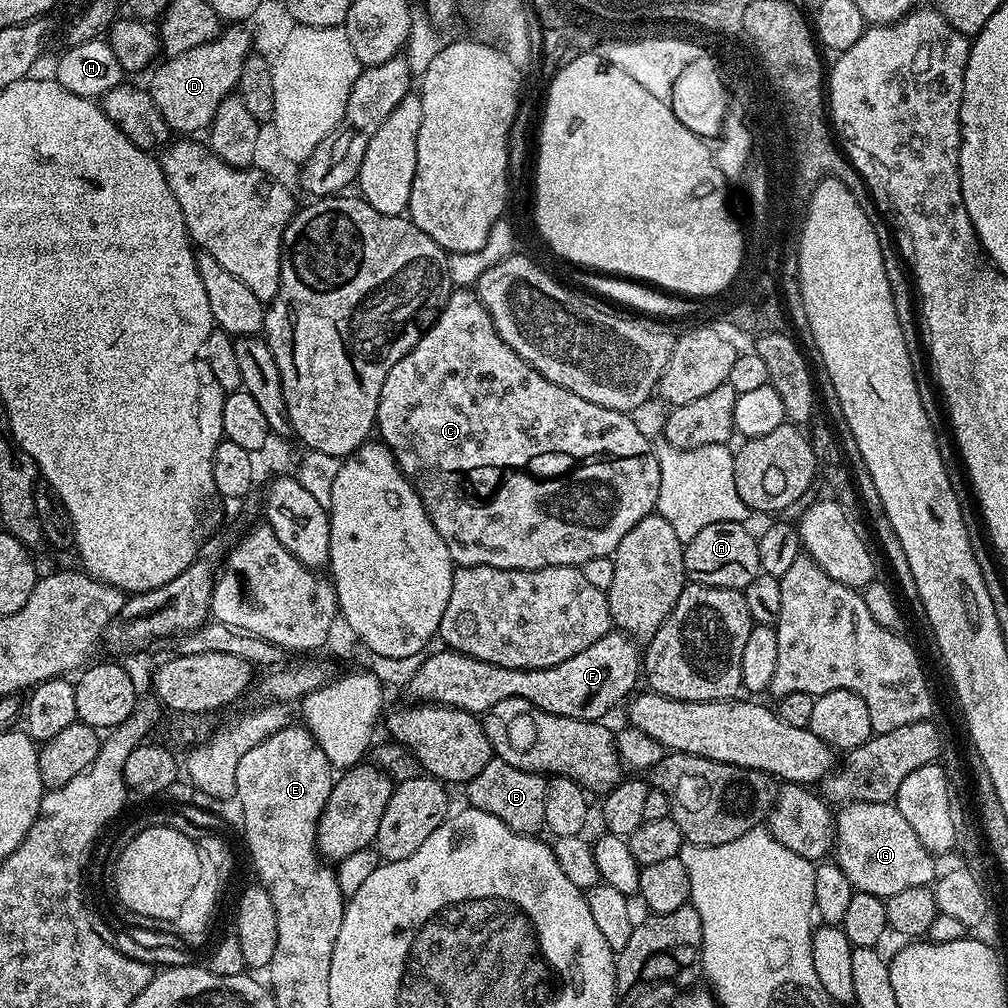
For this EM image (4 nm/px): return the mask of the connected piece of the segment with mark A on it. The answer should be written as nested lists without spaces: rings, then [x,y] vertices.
[[[738,520],[730,522],[714,522],[710,526],[702,526],[694,538],[684,544],[684,570],[687,579],[693,584],[705,584],[707,588],[734,588],[742,590],[754,582],[756,576],[761,575],[760,546],[755,535],[744,529],[745,525]]]

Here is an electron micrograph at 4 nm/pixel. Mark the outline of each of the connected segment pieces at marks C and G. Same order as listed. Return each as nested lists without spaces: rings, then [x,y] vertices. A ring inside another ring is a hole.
[[[457,287],[435,322],[424,331],[414,350],[394,362],[394,370],[386,374],[386,382],[382,382],[382,398],[378,402],[376,428],[378,436],[380,432],[379,439],[391,448],[397,466],[404,471],[404,476],[420,495],[420,501],[424,503],[424,509],[434,522],[438,534],[442,534],[442,542],[446,542],[446,550],[450,550],[453,565],[461,568],[494,566],[534,570],[559,564],[579,566],[590,558],[612,556],[618,542],[622,542],[622,538],[630,534],[630,530],[634,530],[642,518],[653,515],[660,489],[660,463],[651,442],[632,419],[627,412],[594,406],[594,402],[586,402],[586,398],[570,394],[570,390],[550,382],[538,370],[534,370],[534,366],[530,366],[517,352],[510,350],[506,342],[502,342],[486,306],[475,291]]]
[[[854,802],[835,813],[834,862],[850,878],[853,889],[887,898],[902,890],[929,887],[937,879],[937,857],[914,834],[895,803]]]

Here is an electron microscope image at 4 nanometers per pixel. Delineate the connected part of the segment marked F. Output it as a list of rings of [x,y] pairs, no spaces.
[[[619,630],[608,632],[602,638],[598,638],[598,642],[594,642],[594,646],[586,646],[586,650],[582,650],[582,654],[574,654],[574,658],[566,658],[566,662],[558,662],[558,666],[549,668],[507,668],[490,662],[482,662],[478,658],[461,652],[443,651],[434,654],[432,652],[427,657],[425,663],[407,684],[406,692],[409,692],[413,696],[411,699],[416,702],[431,702],[473,714],[488,712],[498,702],[506,702],[506,698],[526,698],[526,702],[530,702],[536,708],[546,710],[550,714],[579,720],[603,721],[604,715],[611,708],[618,707],[620,703],[623,705],[637,691],[637,689],[635,690],[636,679],[641,679],[642,676],[641,649],[638,647],[637,641]]]

